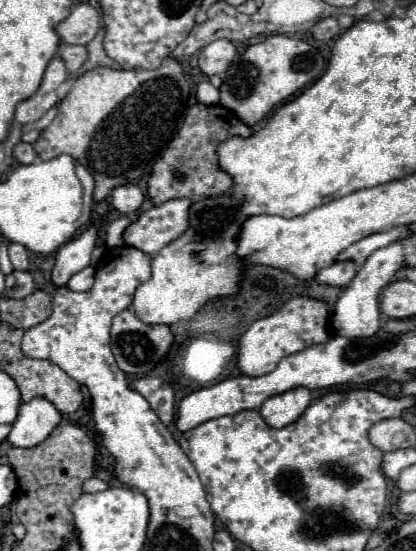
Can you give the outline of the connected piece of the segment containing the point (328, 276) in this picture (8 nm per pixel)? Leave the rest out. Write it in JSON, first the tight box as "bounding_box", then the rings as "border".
{"bounding_box":[317,261,357,287],"border":[[[335,261],[331,267],[325,267],[323,271],[317,273],[317,281],[325,285],[347,287],[355,277],[355,273],[357,273],[357,265],[353,261]]]}

